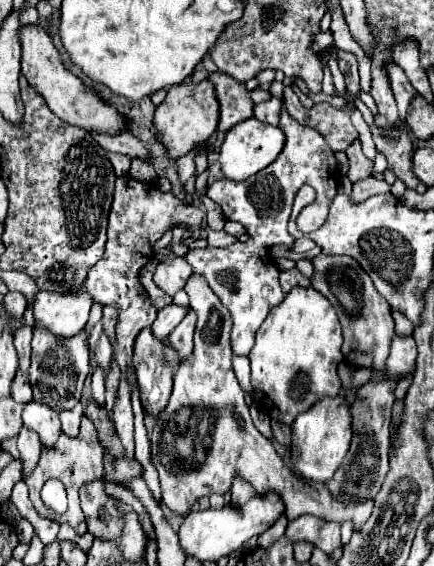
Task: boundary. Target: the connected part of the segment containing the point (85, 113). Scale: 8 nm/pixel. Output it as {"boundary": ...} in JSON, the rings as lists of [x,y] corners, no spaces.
{"boundary":[[[23,26],[21,28],[21,48],[23,48],[23,58],[21,58],[21,74],[27,78],[29,86],[35,88],[51,112],[61,118],[63,122],[87,130],[87,132],[97,132],[97,134],[109,134],[117,136],[127,130],[129,122],[123,114],[117,112],[117,108],[105,104],[97,92],[89,90],[61,60],[61,54],[53,46],[49,34],[37,26]]]}

